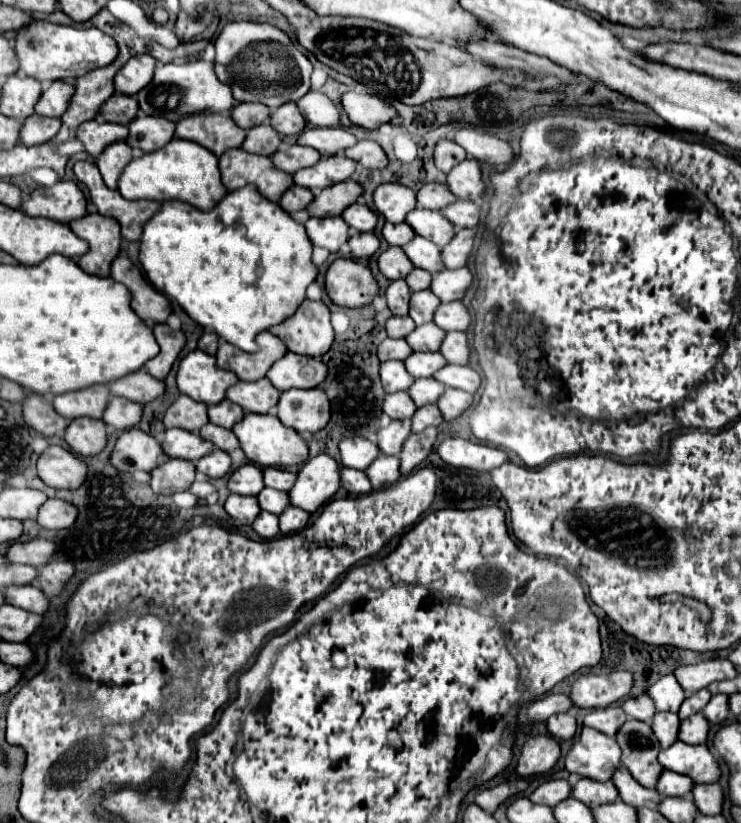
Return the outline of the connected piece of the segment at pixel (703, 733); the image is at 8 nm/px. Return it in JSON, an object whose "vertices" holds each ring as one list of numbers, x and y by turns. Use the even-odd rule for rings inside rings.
{"vertices":[[696,713,688,719,684,719,680,723,680,741,684,743,690,743,690,745,696,745,696,743,706,743,708,739,708,733,710,733,710,723,708,719,702,715,702,713]]}

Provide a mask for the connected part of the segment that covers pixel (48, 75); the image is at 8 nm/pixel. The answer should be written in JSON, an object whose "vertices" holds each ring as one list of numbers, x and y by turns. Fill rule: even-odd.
{"vertices":[[34,21,26,29,16,33,16,55,24,75,38,81,58,81,58,79,78,79,92,69,106,67,118,55,116,41,102,33,100,29,74,29,64,25,54,25,48,21]]}

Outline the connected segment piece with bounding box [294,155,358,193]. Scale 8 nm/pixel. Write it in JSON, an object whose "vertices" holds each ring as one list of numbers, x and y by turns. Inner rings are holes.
{"vertices":[[346,155,324,157,314,167,300,169,298,173,294,173,294,183,310,189,312,193,318,193,324,187,330,187,344,179,350,179,352,173,356,171,356,167,358,167,358,163,348,159]]}

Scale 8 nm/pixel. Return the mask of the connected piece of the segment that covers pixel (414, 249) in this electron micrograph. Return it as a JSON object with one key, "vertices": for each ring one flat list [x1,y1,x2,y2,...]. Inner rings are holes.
{"vertices":[[416,235,408,245,404,245,404,253,416,267,424,271,436,273,444,269,444,263,440,263,440,247,420,235]]}

